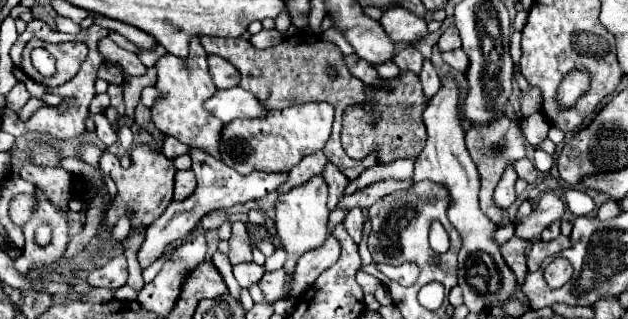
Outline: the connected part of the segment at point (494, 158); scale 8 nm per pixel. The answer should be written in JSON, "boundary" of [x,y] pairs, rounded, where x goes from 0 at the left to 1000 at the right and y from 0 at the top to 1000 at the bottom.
{"boundary":[[[807,357],[795,364],[788,389],[775,389],[775,401],[750,401],[740,426],[740,458],[753,495],[760,495],[760,533],[766,552],[763,633],[768,665],[782,683],[785,702],[798,702],[801,658],[785,633],[785,602],[791,571],[798,564],[804,527],[830,495],[836,495],[836,426],[830,408],[830,370],[814,370]]]}

